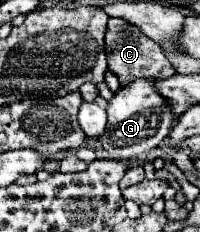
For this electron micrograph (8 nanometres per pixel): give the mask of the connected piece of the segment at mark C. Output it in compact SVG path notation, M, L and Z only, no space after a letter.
M121 17L109 19L109 23L107 23L105 53L107 53L109 69L117 75L117 79L119 79L121 85L129 85L131 81L135 81L139 77L167 79L167 77L171 77L171 75L177 73L173 69L173 65L167 61L167 57L163 55L163 51L159 49L159 45L153 43L153 41L149 41L149 37L143 35L143 33L139 33L139 29L135 29L133 25L127 25L127 21L123 21Z

